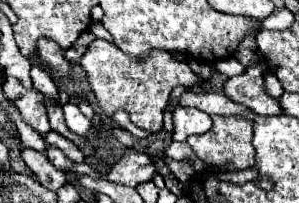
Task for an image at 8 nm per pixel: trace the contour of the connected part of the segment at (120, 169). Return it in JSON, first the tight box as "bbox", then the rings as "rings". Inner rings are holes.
{"bbox":[108,147,156,187],"rings":[[[126,147],[124,155],[116,161],[116,165],[108,171],[108,181],[120,183],[126,187],[136,187],[144,181],[150,181],[156,173],[152,165],[152,157],[138,153],[134,147]]]}

